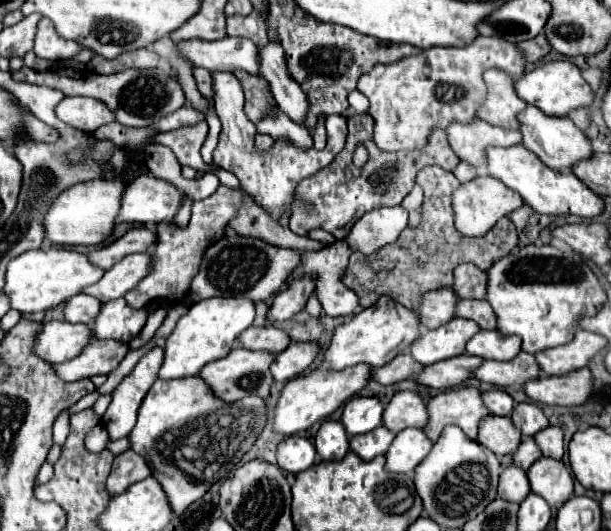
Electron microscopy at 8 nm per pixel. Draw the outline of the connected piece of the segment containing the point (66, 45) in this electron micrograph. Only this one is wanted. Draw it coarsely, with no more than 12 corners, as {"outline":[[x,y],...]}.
{"outline":[[41,18],[33,52],[61,62],[79,52],[79,44],[57,36],[49,18]]}

